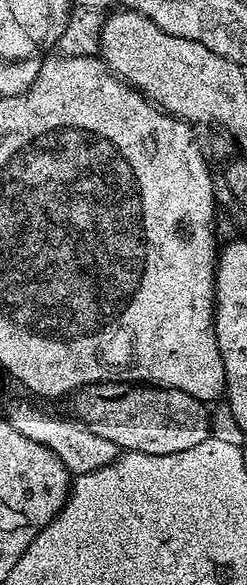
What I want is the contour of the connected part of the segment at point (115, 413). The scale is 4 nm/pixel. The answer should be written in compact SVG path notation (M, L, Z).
M99 381L93 385L83 385L71 394L71 416L82 422L94 435L102 435L102 439L110 439L122 451L145 453L146 455L170 455L174 451L187 451L202 439L210 436L208 429L208 409L205 402L194 399L194 395L186 395L186 391L166 389L163 385L147 383L129 383L126 381Z

